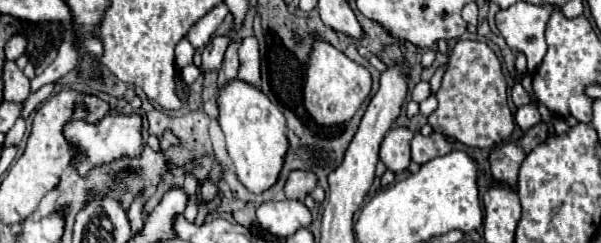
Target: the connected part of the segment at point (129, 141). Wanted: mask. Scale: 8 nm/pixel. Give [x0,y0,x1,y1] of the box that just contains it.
[65,108,143,174]

